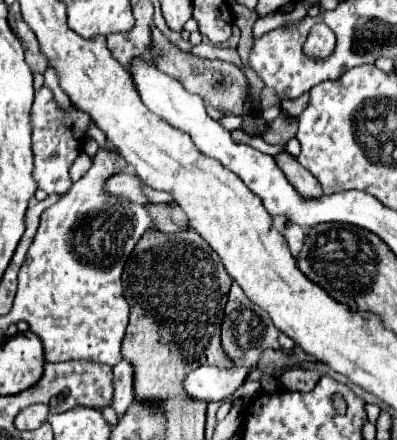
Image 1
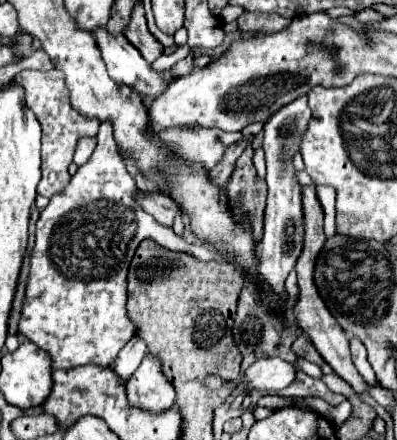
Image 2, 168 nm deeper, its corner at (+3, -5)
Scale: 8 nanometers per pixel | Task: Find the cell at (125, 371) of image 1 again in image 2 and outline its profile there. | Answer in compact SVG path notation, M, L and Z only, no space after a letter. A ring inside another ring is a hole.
M134 334L134 336L130 338L130 342L120 350L120 354L118 354L118 358L116 358L116 364L114 364L116 374L118 374L122 380L128 382L128 378L134 374L136 366L140 366L140 358L144 358L146 352L148 352L146 342L144 342L138 334Z

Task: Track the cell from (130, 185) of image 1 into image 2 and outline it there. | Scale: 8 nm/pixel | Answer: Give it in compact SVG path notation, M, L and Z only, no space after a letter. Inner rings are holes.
M138 190L136 202L140 202L140 208L146 210L148 214L152 214L162 226L172 226L176 214L182 212L174 200L170 200L168 196L162 196L162 194L144 194Z

